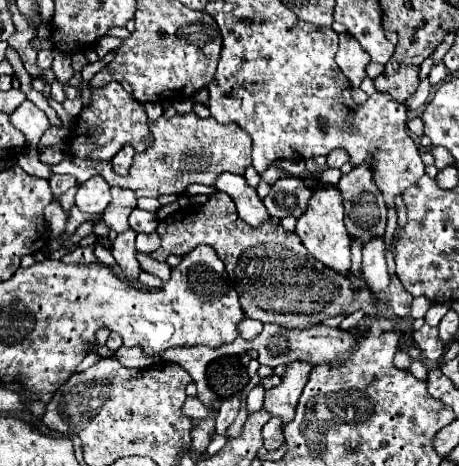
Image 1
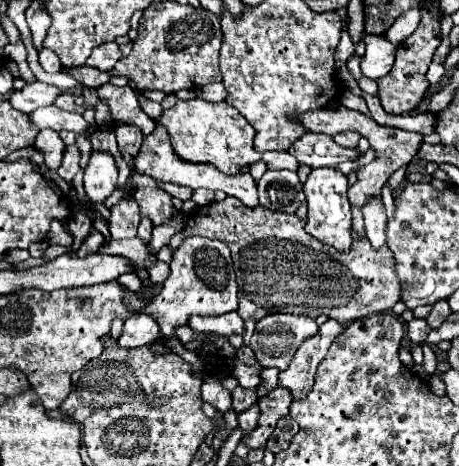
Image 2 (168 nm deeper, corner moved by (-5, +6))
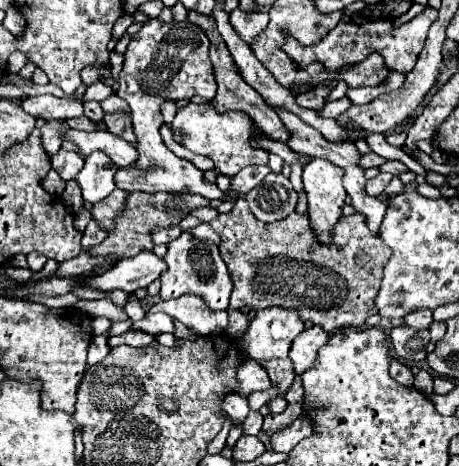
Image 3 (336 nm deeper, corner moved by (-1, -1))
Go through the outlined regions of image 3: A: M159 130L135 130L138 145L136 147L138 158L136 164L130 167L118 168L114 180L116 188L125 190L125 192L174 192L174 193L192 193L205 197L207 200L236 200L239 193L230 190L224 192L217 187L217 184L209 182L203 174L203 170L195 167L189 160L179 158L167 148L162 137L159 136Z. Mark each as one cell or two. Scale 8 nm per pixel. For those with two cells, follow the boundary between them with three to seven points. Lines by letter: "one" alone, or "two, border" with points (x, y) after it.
A: one

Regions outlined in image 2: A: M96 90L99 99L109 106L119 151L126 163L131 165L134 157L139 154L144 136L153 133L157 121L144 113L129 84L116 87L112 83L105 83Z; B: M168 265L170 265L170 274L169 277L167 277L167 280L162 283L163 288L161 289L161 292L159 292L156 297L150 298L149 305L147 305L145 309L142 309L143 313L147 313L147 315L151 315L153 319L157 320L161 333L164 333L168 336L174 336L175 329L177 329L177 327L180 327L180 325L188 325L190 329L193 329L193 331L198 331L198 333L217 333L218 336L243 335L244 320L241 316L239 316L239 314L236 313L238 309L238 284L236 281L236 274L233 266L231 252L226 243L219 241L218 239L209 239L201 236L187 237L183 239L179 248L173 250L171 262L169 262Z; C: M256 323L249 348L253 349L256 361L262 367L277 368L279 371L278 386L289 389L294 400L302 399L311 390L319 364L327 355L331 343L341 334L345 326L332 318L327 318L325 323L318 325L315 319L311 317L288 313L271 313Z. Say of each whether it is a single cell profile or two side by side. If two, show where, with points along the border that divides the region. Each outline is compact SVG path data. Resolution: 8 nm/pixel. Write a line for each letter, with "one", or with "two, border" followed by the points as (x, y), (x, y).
A: two, border (115, 125), (122, 122), (134, 124), (143, 136)
B: two, border (236, 311), (233, 310), (223, 314), (192, 314), (186, 320), (186, 324)
C: two, border (318, 325), (316, 331), (296, 348), (289, 364), (279, 372)

